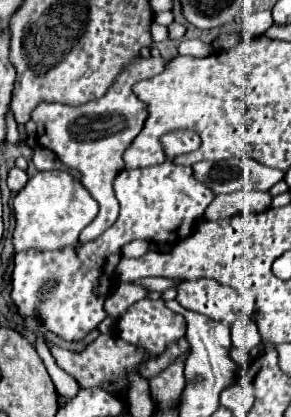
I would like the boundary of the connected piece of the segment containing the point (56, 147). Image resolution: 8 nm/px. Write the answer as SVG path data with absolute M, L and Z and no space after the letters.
M134 56L134 60L128 62L128 66L116 76L110 90L92 102L86 102L82 106L66 106L58 102L40 102L34 112L32 120L36 122L36 136L38 144L58 154L58 158L70 166L76 168L82 174L82 186L88 188L92 198L100 204L100 212L86 226L80 234L80 240L96 240L106 228L114 224L118 218L118 200L112 190L112 180L122 170L122 152L132 144L132 140L140 134L144 120L148 116L146 104L136 100L132 86L138 80L152 78L164 70L164 58L142 58Z

